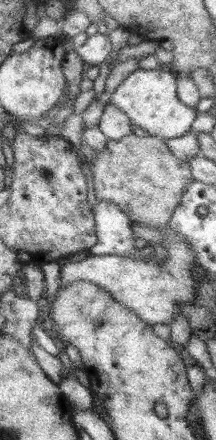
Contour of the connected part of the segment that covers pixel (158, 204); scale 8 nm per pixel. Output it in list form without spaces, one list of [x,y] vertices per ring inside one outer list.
[[[134,133],[117,141],[108,139],[105,149],[95,152],[90,170],[96,199],[104,199],[118,205],[133,223],[144,223],[146,227],[160,231],[167,229],[172,213],[181,201],[184,189],[192,182],[190,165],[171,153],[165,139],[158,136],[139,137]]]

